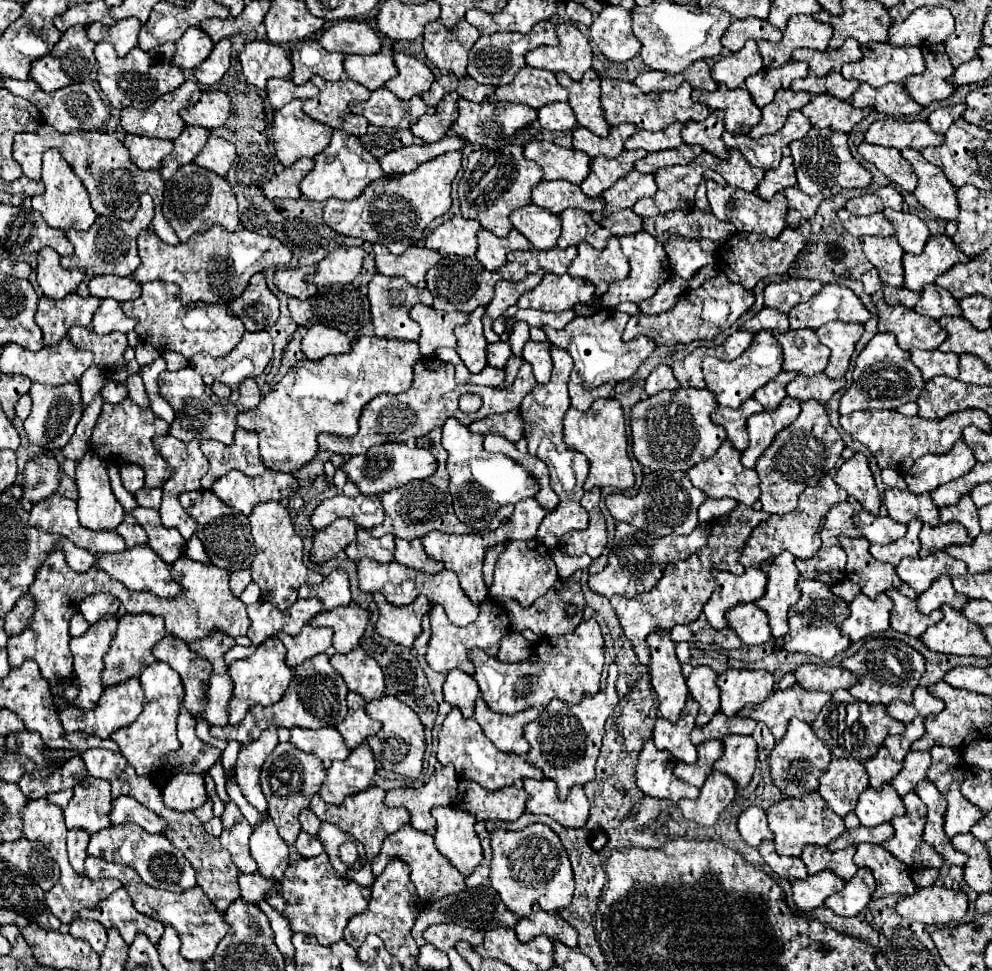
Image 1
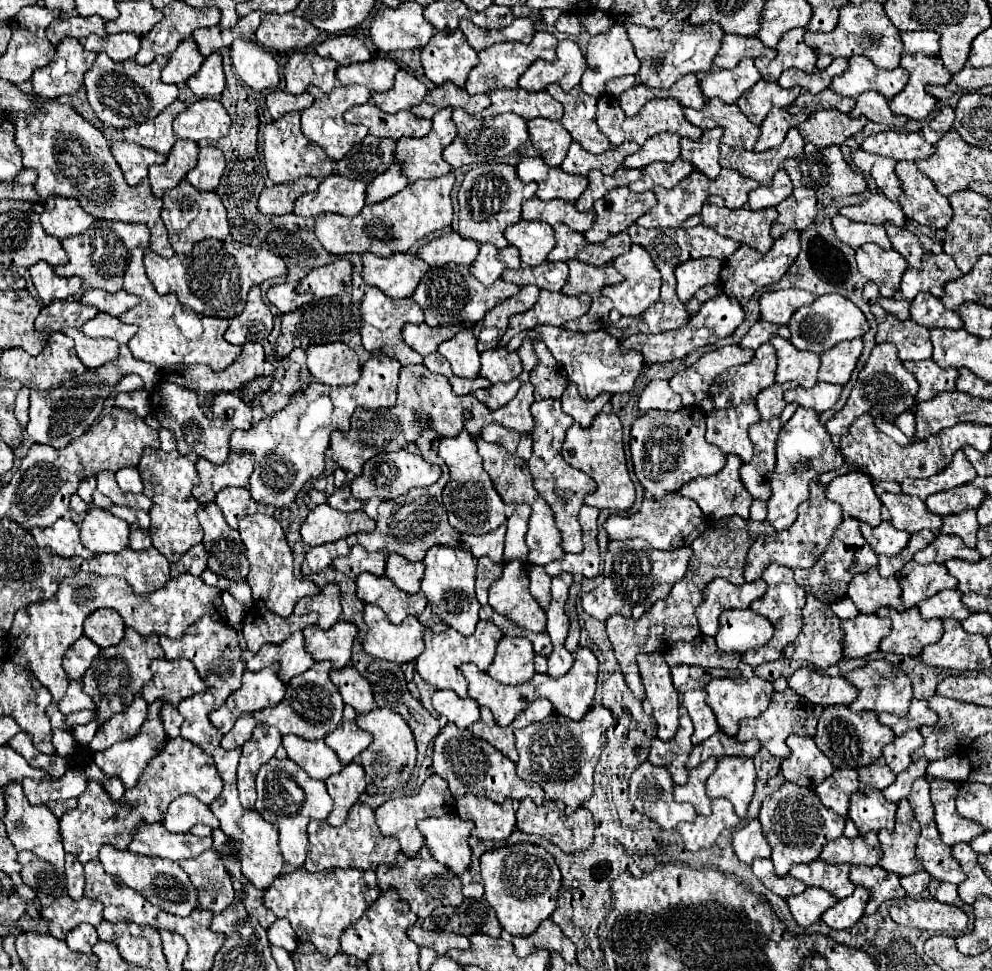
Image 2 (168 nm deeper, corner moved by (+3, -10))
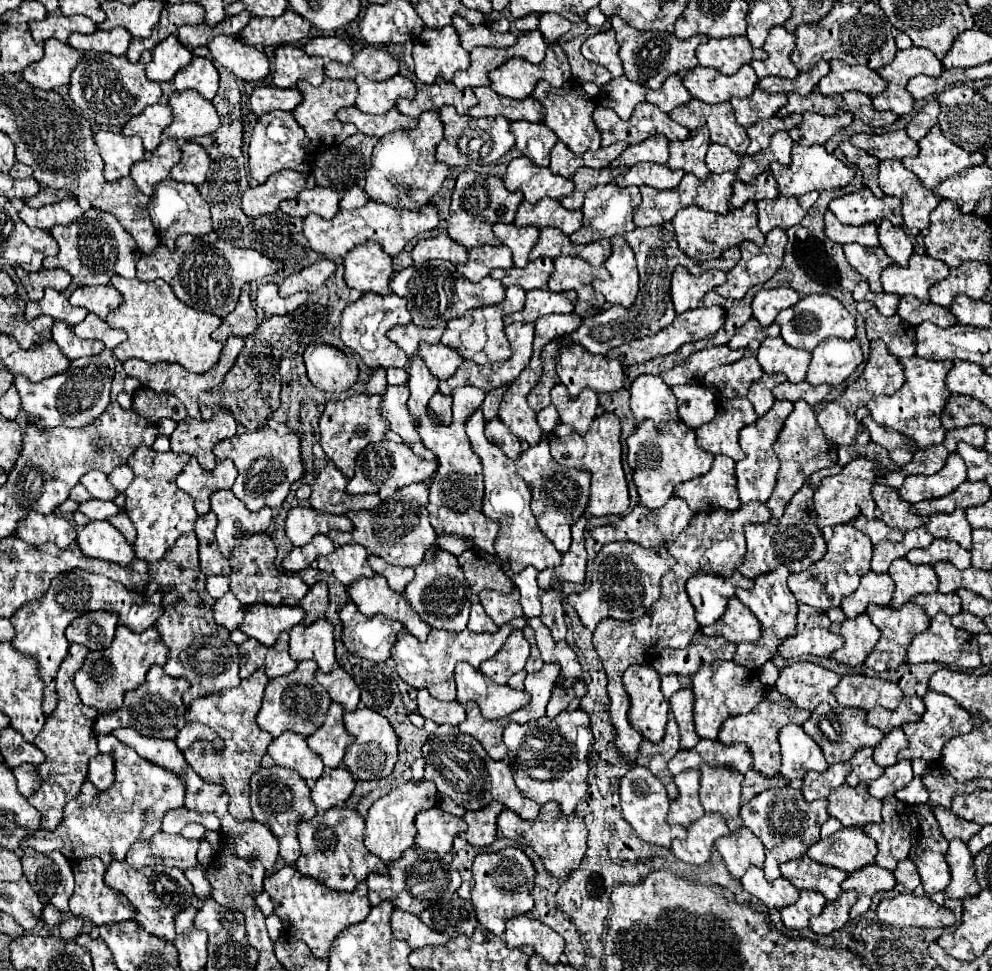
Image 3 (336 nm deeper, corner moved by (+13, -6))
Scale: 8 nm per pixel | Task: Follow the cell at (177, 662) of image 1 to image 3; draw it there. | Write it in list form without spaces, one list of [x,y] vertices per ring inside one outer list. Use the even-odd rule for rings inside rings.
[[[155,665],[147,673],[145,683],[125,695],[125,703],[123,703],[121,709],[99,715],[99,719],[95,723],[95,731],[99,735],[109,735],[111,731],[115,731],[119,727],[131,727],[131,729],[135,729],[143,737],[175,739],[177,733],[185,727],[187,707],[183,705],[181,695],[187,691],[187,687],[189,687],[187,679],[169,677],[169,675],[165,675],[165,671],[159,665]]]

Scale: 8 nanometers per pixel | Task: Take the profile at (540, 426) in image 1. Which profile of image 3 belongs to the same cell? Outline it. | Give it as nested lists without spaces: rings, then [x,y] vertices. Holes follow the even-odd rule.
[[[543,435],[541,443],[523,451],[517,459],[517,473],[525,479],[525,483],[531,489],[531,511],[537,517],[539,529],[545,533],[545,537],[557,547],[559,553],[565,553],[571,545],[571,523],[577,521],[589,503],[589,481],[591,473],[581,469],[567,469],[549,453],[547,435]]]

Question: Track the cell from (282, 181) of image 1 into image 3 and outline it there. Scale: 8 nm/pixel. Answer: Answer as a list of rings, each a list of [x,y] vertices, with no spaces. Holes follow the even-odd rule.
[[[279,171],[271,175],[263,185],[251,187],[241,197],[241,209],[247,217],[261,217],[275,213],[279,203],[295,199],[307,189],[307,175],[299,171]]]

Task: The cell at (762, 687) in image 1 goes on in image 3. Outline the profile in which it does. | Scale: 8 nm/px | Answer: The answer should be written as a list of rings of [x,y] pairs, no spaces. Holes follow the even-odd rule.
[[[733,661],[703,663],[693,675],[693,695],[695,695],[695,731],[701,739],[717,739],[719,729],[727,717],[749,713],[765,693],[761,693],[761,681],[755,671],[735,665]]]

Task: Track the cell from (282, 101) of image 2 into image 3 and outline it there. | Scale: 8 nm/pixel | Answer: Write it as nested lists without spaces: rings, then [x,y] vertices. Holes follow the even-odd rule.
[[[261,85],[255,87],[251,93],[251,111],[261,117],[271,111],[293,111],[301,103],[301,93],[299,89],[279,89],[273,85]]]

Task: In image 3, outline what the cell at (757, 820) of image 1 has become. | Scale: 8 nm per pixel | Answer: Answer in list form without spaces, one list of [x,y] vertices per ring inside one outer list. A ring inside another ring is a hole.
[[[741,827],[737,833],[731,833],[723,839],[717,839],[715,847],[721,853],[733,879],[741,879],[745,875],[747,867],[751,867],[751,865],[763,867],[765,847],[745,827]]]

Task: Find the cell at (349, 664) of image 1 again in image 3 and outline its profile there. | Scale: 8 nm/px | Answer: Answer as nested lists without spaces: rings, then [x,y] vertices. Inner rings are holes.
[[[337,667],[331,673],[317,671],[315,673],[315,679],[317,679],[317,683],[321,683],[327,689],[331,701],[341,703],[345,711],[357,709],[357,703],[359,703],[359,687],[355,685],[353,677],[347,671],[343,671],[341,667]]]

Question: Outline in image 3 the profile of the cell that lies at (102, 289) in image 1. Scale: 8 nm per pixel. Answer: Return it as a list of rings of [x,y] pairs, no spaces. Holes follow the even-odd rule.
[[[113,285],[105,287],[79,287],[69,297],[71,305],[85,307],[87,311],[95,313],[99,319],[105,319],[109,311],[115,311],[121,303],[121,293]]]

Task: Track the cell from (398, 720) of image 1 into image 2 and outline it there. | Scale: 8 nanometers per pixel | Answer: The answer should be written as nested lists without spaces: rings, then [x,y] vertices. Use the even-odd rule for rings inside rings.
[[[373,709],[369,713],[357,715],[357,725],[373,735],[373,743],[359,755],[359,761],[367,777],[371,777],[371,783],[375,783],[377,787],[385,787],[385,789],[407,785],[411,779],[413,767],[415,767],[417,749],[415,749],[415,737],[409,725],[401,719],[401,715],[393,713],[391,709]]]

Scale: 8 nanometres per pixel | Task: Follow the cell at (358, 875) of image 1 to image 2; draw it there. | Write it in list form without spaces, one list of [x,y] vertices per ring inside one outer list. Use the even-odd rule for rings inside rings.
[[[355,803],[349,811],[349,819],[341,825],[341,827],[329,827],[325,821],[311,821],[309,827],[309,843],[311,847],[321,847],[315,849],[313,853],[317,853],[317,871],[321,869],[345,869],[345,867],[353,867],[353,869],[361,869],[361,871],[369,871],[369,869],[377,869],[377,865],[385,863],[391,865],[395,863],[395,855],[399,853],[399,843],[393,837],[385,837],[381,835],[381,831],[375,825],[375,813],[369,805],[365,803]]]

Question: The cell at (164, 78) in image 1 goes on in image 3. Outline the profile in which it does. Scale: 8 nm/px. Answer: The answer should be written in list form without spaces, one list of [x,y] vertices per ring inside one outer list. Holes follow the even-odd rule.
[[[87,51],[75,67],[69,83],[69,97],[83,111],[87,119],[105,127],[123,127],[129,119],[143,113],[145,107],[153,105],[161,97],[159,83],[145,77],[145,67],[151,61],[151,53],[145,51],[139,63],[129,63],[129,59],[115,57],[111,53]]]

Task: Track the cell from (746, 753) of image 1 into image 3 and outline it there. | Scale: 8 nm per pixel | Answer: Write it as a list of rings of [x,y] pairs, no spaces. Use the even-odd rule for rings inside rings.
[[[701,771],[701,803],[705,813],[721,813],[731,831],[743,827],[739,817],[739,793],[743,775],[731,775],[731,771]]]

